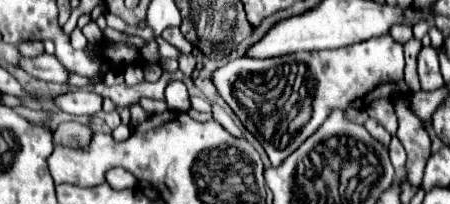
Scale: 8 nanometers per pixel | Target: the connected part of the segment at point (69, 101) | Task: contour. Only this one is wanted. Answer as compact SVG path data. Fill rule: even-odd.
M69 92L57 98L57 106L73 116L91 116L101 112L103 108L103 96L93 94L93 92Z

